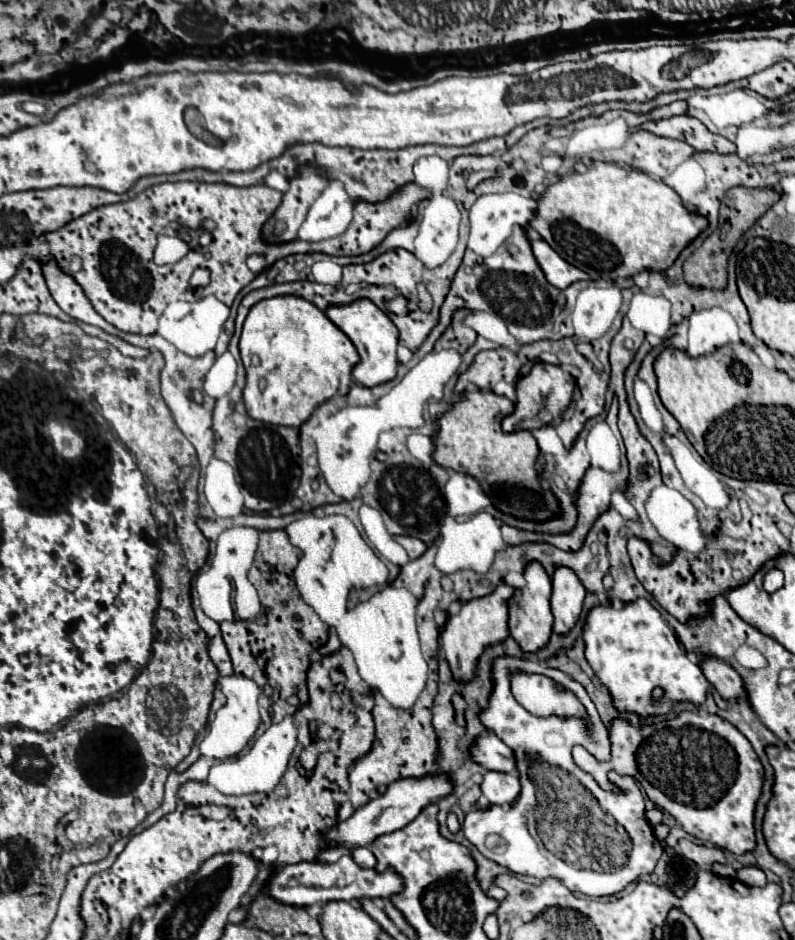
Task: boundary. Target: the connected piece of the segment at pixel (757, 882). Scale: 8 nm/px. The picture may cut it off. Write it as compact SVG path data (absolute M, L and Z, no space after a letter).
M743 867L737 871L737 879L749 887L765 887L767 879L759 867Z

